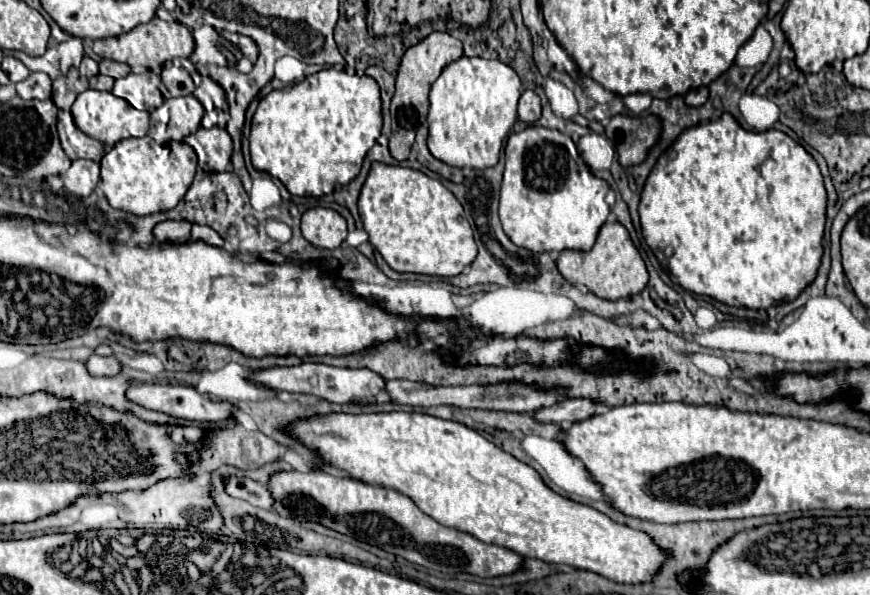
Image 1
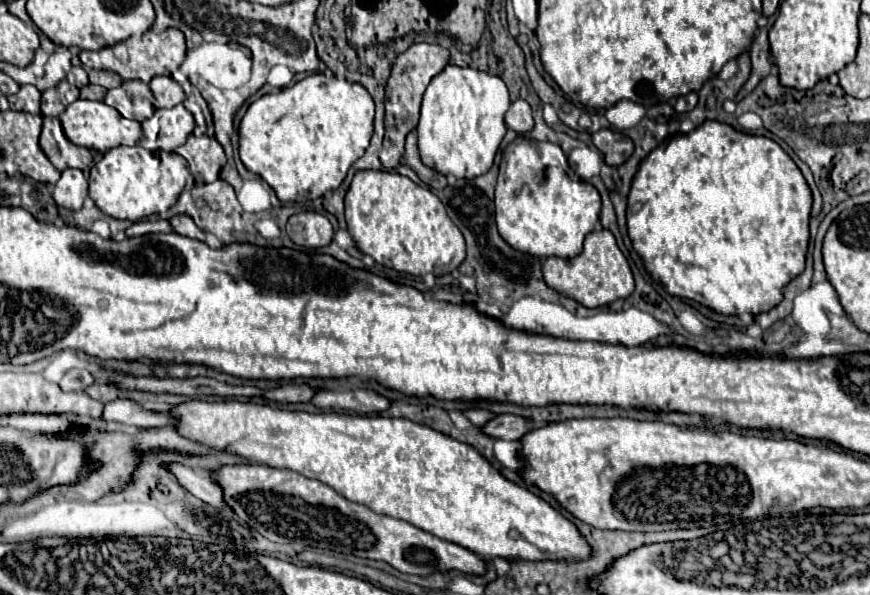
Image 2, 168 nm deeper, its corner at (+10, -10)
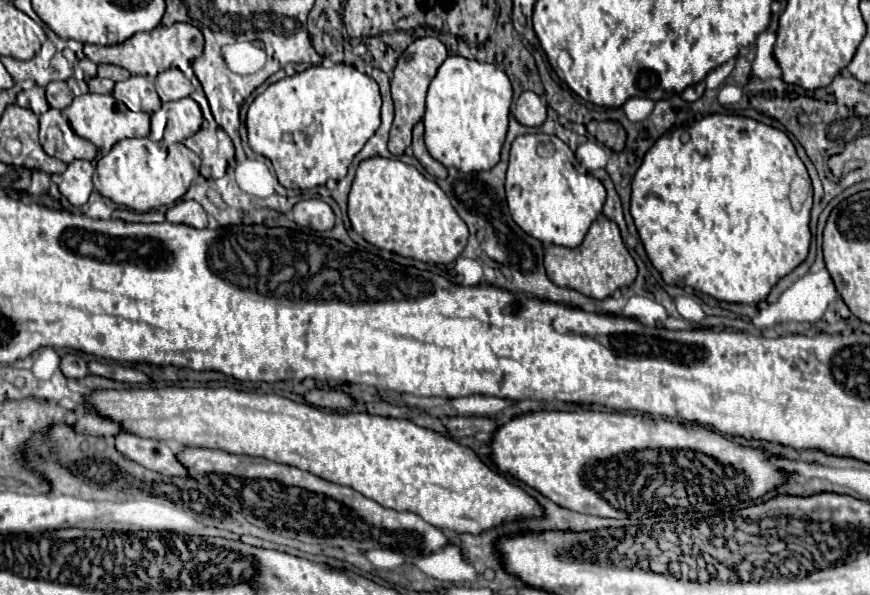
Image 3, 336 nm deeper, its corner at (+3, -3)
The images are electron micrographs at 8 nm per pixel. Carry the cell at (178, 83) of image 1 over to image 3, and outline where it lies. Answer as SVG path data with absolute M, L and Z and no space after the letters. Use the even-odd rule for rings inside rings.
M171 68L161 72L155 80L155 86L157 86L157 92L159 92L159 98L163 102L169 102L169 100L181 100L181 98L187 98L191 96L193 92L193 86L191 82L183 76L183 72L179 68Z

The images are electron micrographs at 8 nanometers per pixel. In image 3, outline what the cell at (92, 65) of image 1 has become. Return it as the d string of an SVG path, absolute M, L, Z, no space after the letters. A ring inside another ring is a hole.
M88 58L79 60L74 68L73 77L78 81L88 82L91 78L97 75L97 65L91 62Z

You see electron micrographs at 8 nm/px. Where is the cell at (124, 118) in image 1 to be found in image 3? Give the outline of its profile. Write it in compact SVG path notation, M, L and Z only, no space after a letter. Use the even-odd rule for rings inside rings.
M81 94L69 108L63 110L75 134L93 142L101 154L109 152L111 146L123 138L145 138L149 136L149 116L145 112L131 112L125 104L119 104L111 94Z

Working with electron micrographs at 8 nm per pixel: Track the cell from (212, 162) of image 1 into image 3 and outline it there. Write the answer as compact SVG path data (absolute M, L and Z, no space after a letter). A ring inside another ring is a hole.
M219 127L215 130L201 128L183 143L199 154L200 174L205 178L223 177L227 170L227 158L233 158L235 155L231 139Z

